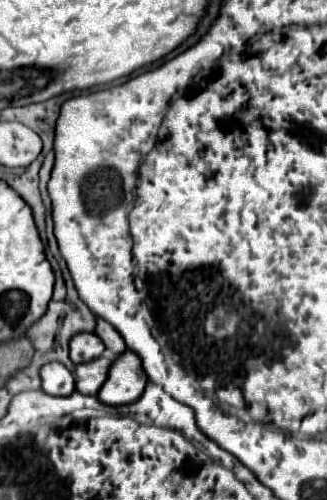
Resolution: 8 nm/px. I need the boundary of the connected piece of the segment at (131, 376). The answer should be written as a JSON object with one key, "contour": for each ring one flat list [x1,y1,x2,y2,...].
{"contour":[[126,350,126,354,118,356,110,366,108,380,100,388,98,400,108,406,132,404,142,396,146,384,148,376,142,370,140,358,132,350]]}

